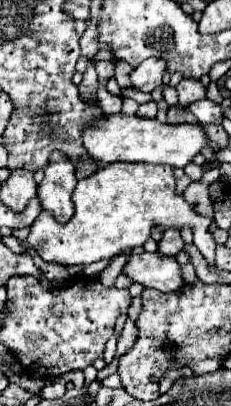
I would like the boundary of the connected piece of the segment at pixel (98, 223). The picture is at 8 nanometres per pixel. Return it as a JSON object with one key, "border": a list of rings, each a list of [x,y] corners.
{"border":[[[113,162],[103,168],[99,168],[95,174],[89,178],[79,180],[75,192],[73,192],[73,204],[75,204],[75,214],[69,222],[59,224],[47,210],[43,210],[35,224],[31,226],[29,236],[21,242],[23,250],[37,250],[43,262],[55,262],[61,266],[75,266],[75,264],[93,264],[97,260],[109,260],[117,254],[121,254],[125,248],[135,248],[143,246],[143,242],[149,238],[151,228],[181,229],[183,226],[191,226],[193,230],[193,242],[207,260],[207,264],[213,268],[215,266],[215,240],[209,232],[209,218],[203,218],[191,210],[191,206],[183,200],[183,196],[175,194],[175,178],[173,178],[173,168],[171,166],[153,166],[153,164],[125,164],[125,162]]]}

